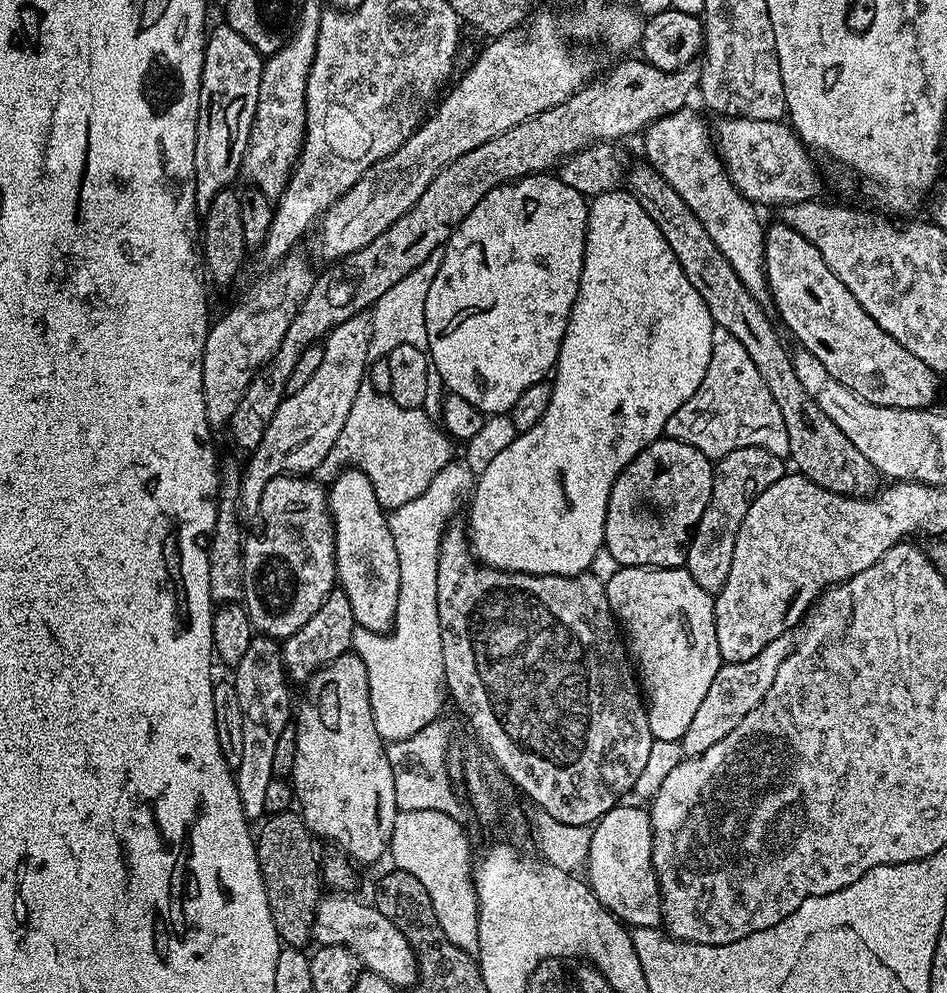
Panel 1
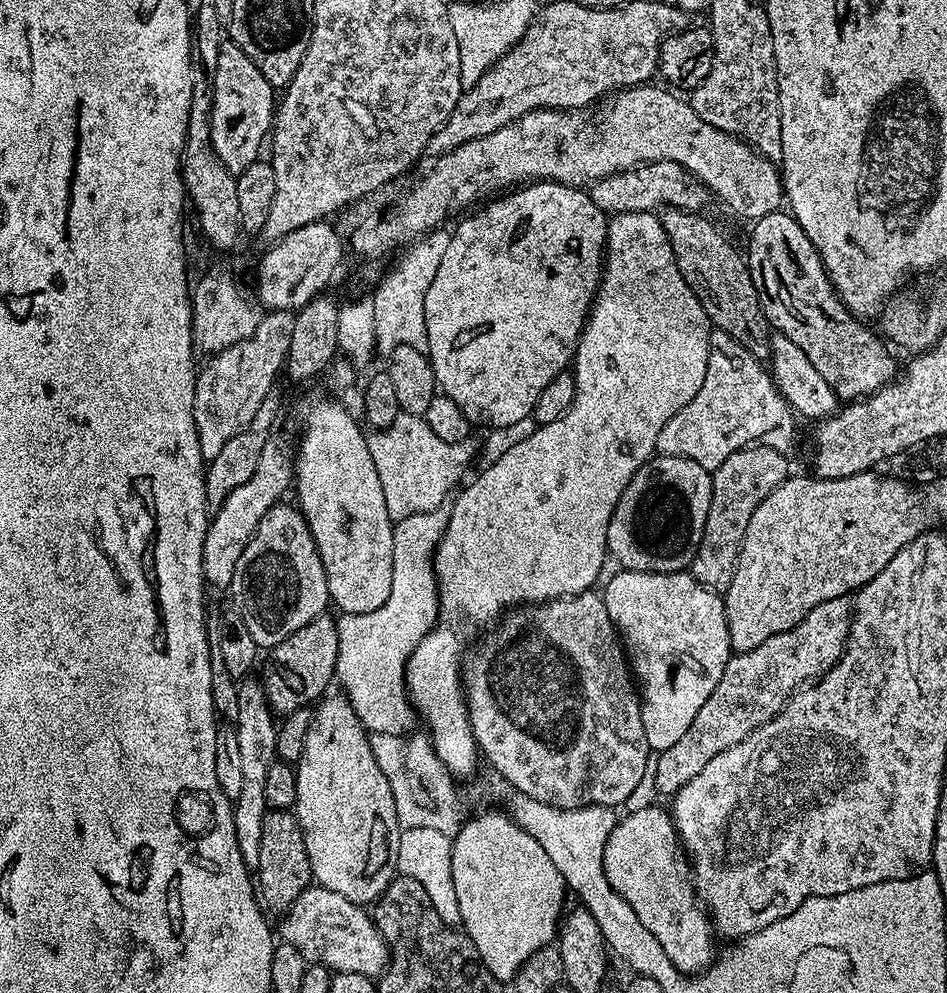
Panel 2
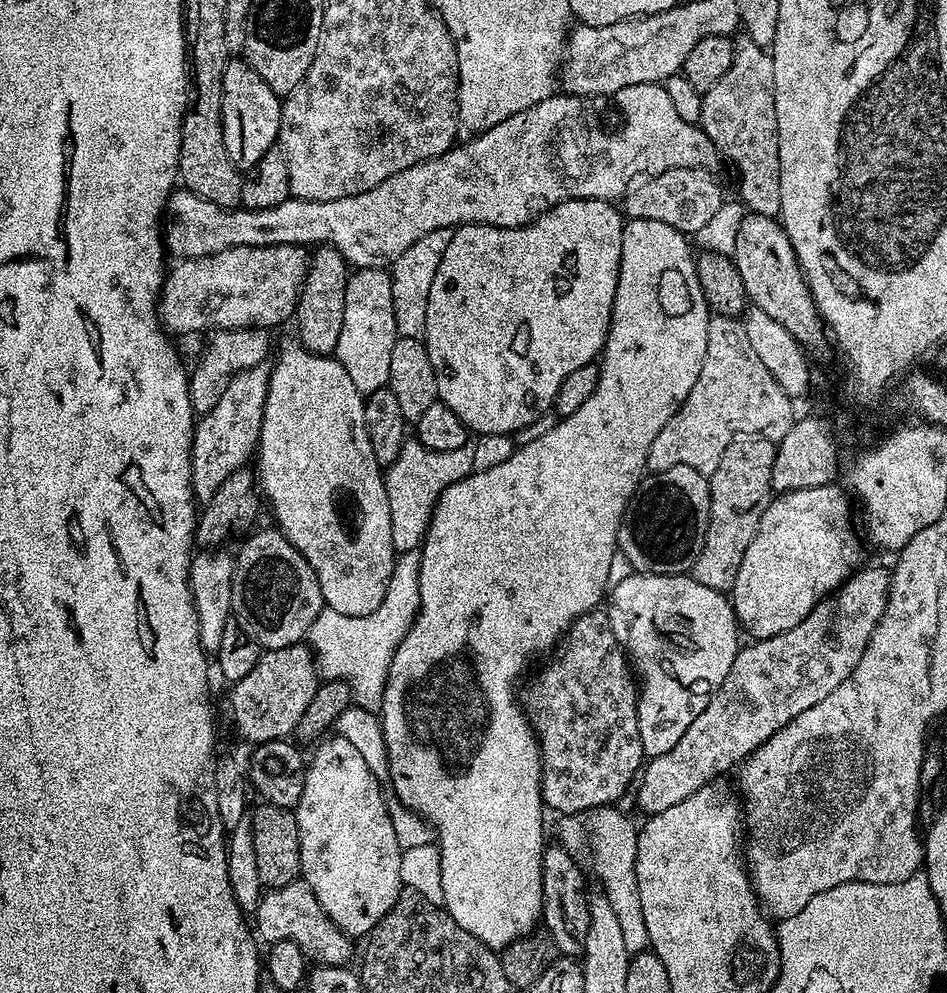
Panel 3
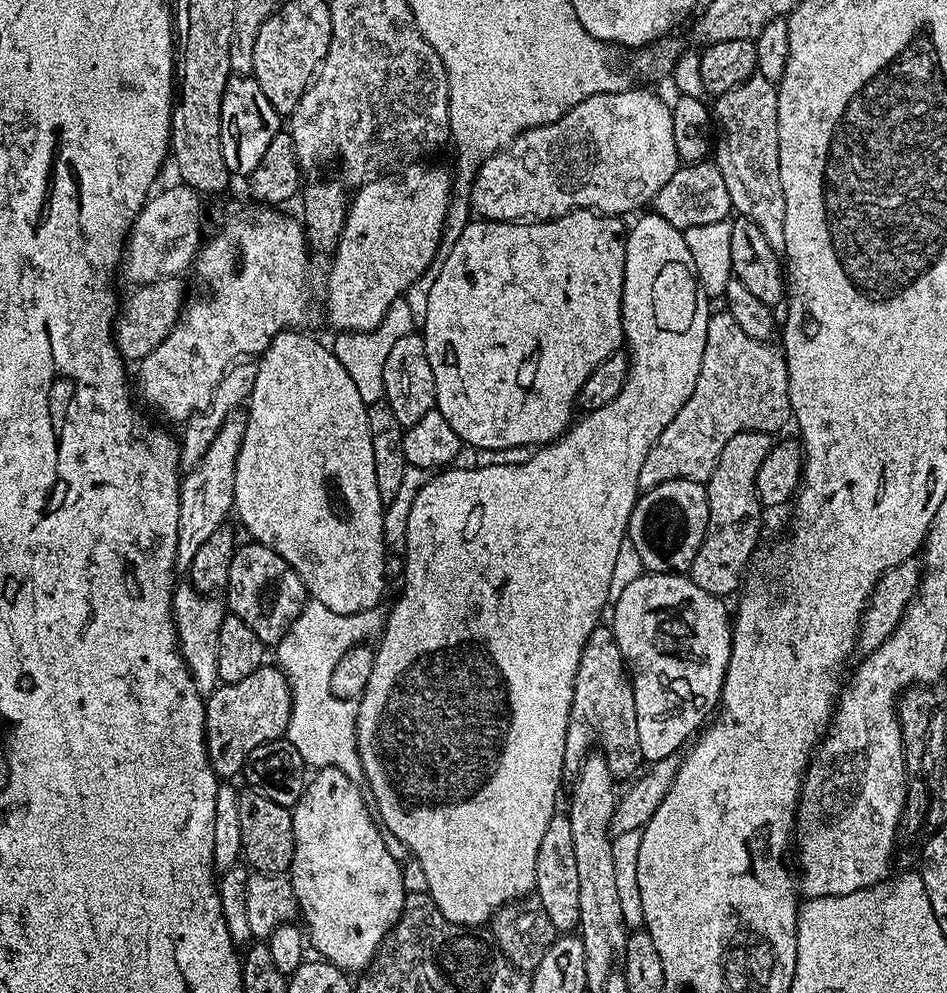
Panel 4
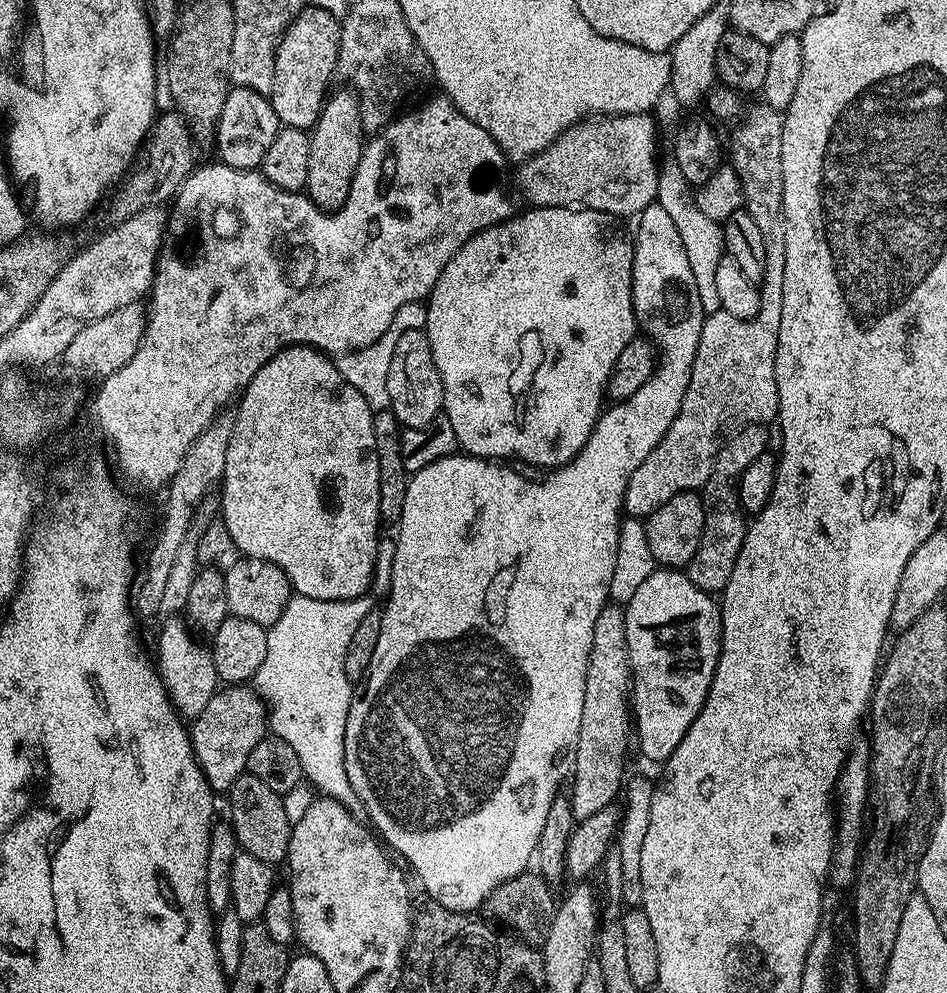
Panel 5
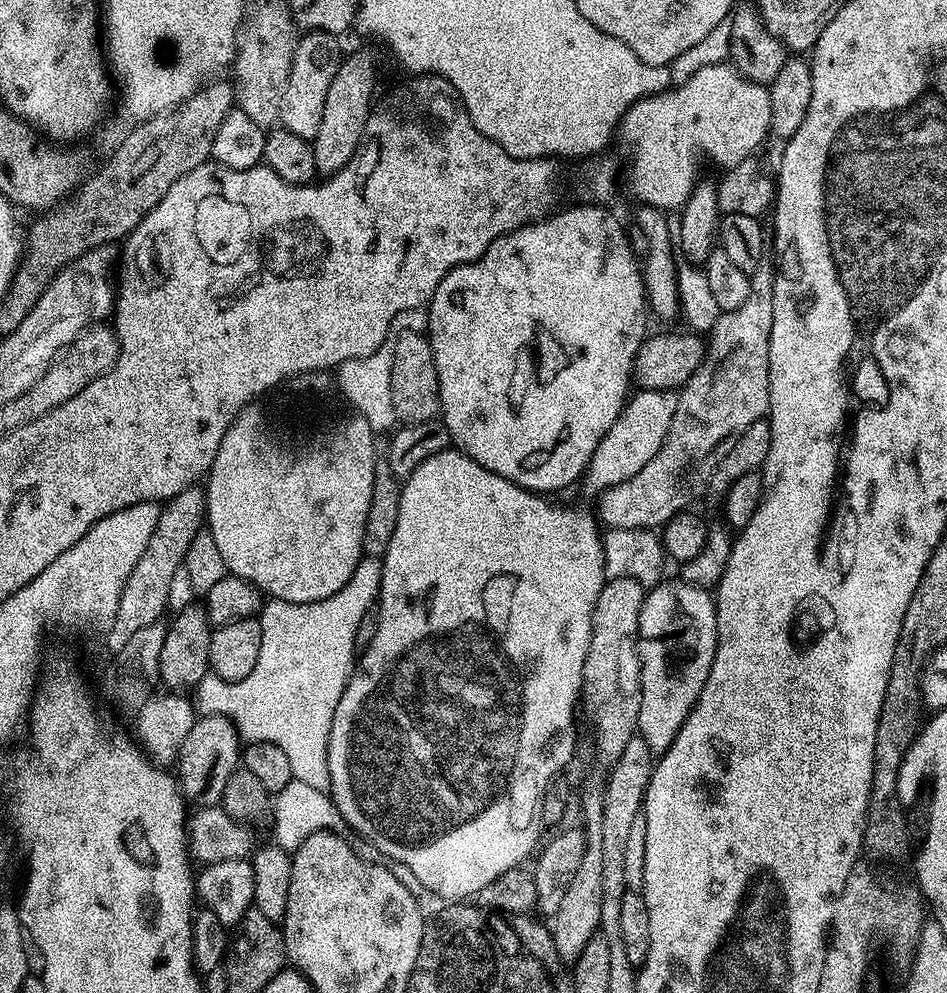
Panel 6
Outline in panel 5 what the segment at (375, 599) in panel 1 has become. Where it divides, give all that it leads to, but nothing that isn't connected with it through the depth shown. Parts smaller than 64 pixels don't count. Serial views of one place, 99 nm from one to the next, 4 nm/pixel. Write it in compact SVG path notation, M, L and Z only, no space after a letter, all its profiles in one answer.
M293 344L283 348L278 354L274 354L274 358L270 358L270 362L266 362L266 366L262 366L258 370L258 374L254 374L254 378L248 383L248 387L240 393L234 411L236 413L234 434L230 434L230 446L226 446L226 464L224 466L224 474L220 478L218 492L220 491L220 512L224 515L224 528L228 531L228 536L232 539L233 546L237 548L235 551L239 553L241 557L249 560L265 560L268 564L272 564L290 581L292 584L292 591L297 596L318 598L319 600L357 600L359 596L365 595L365 593L369 591L368 587L374 584L374 577L376 574L376 545L378 543L378 537L381 535L381 533L379 534L380 528L382 529L380 511L378 510L380 471L378 470L378 454L374 446L374 426L372 425L373 409L367 404L366 398L364 398L354 386L350 386L350 383L346 382L342 374L340 374L339 370L336 368L335 359L329 358L325 353L317 351L316 348L308 348L304 344Z

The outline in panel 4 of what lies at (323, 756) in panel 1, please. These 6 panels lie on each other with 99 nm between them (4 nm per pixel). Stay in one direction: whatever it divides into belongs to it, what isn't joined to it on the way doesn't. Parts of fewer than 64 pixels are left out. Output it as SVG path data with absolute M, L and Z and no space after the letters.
M321 768L315 775L313 780L311 777L307 781L302 798L291 809L294 858L290 879L294 898L300 907L299 915L311 947L313 944L320 951L317 953L335 968L342 968L349 974L360 974L375 958L388 931L400 921L406 895L402 864L392 857L389 841L370 811L365 793L356 789L357 781L337 768Z

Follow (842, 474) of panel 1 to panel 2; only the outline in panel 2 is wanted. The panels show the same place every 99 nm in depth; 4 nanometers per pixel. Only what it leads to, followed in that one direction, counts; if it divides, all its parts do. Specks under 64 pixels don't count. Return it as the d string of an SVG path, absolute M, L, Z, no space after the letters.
M664 207L659 211L660 224L666 230L675 264L702 304L709 323L730 334L745 346L756 360L767 361L772 330L761 309L758 292L750 278L745 257L718 232L704 214Z

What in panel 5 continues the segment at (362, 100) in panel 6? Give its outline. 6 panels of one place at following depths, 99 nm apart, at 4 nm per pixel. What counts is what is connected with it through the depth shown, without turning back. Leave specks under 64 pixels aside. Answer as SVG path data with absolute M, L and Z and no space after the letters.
M333 91L324 101L324 107L320 110L320 116L316 119L316 125L310 129L308 141L310 142L310 162L306 169L306 195L308 199L319 208L335 210L346 202L346 194L350 194L350 182L354 182L354 174L358 170L360 156L364 153L365 141L362 137L360 126L360 98L355 92Z

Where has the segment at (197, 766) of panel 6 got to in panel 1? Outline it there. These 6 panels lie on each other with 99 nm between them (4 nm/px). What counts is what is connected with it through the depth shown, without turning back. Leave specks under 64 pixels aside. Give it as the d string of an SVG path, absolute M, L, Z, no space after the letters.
M339 586L333 588L330 594L318 606L318 610L311 616L310 622L302 626L294 634L290 634L282 642L284 654L284 670L288 674L289 681L306 682L322 666L326 666L334 658L345 655L352 648L352 636L357 630L354 610L350 610L350 598Z

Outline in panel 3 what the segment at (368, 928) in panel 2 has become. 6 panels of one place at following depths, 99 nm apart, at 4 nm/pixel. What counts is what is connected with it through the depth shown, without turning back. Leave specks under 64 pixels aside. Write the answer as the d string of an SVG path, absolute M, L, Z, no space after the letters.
M301 878L290 882L281 888L269 888L261 895L258 906L254 913L254 932L261 941L265 940L265 945L271 946L277 944L280 940L289 940L294 942L303 950L305 957L309 961L315 962L320 966L344 966L349 963L348 959L352 956L353 941L345 932L341 932L339 926L322 910L318 898L310 890L310 886Z

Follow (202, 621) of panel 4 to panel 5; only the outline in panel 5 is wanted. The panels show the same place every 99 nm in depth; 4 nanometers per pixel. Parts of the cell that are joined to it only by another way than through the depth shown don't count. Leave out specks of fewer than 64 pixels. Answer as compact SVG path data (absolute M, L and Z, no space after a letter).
M181 617L163 619L161 625L163 626L158 636L158 658L156 657L157 672L177 713L186 720L196 719L220 684L212 655L205 647L202 649L198 646L191 631L185 632L186 624Z

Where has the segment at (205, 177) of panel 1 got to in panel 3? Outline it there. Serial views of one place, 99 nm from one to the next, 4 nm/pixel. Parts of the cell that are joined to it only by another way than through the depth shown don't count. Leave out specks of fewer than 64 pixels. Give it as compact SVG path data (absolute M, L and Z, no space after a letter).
M229 59L222 74L222 138L226 142L226 154L230 154L230 162L241 170L246 170L262 158L277 143L280 134L280 106L282 100L262 78L243 59Z

